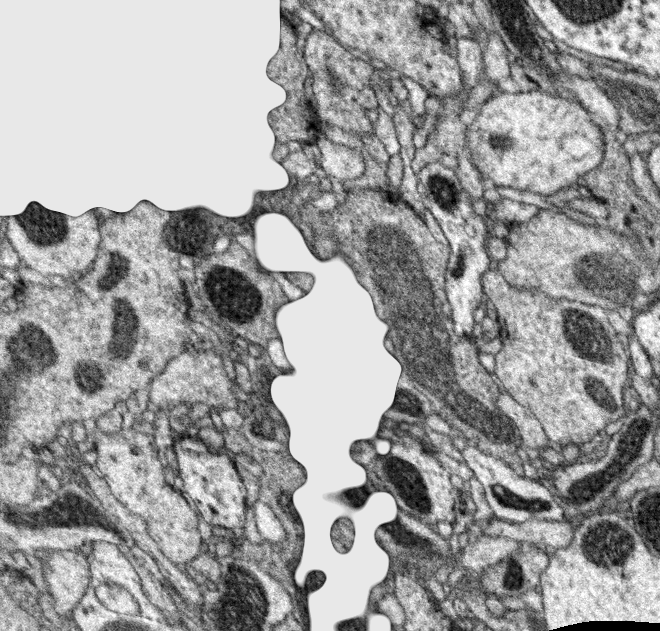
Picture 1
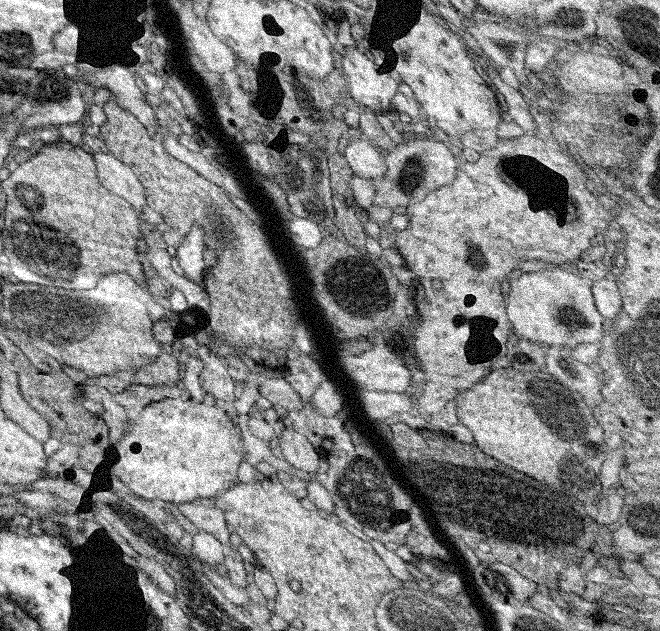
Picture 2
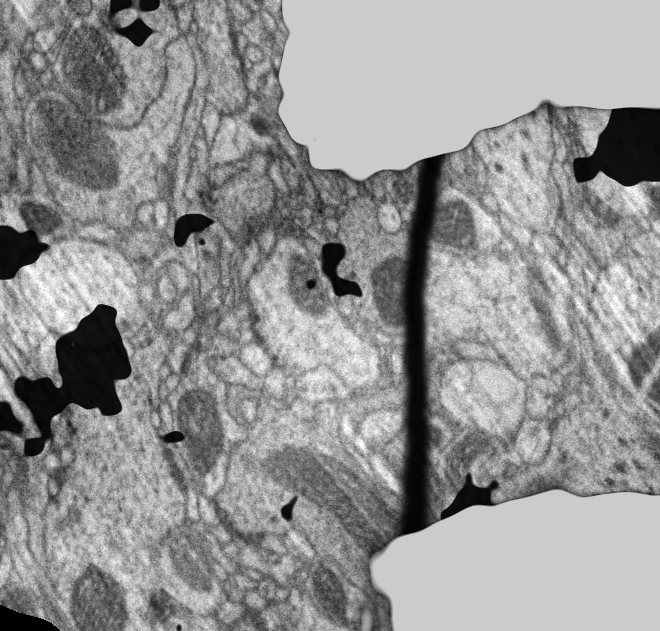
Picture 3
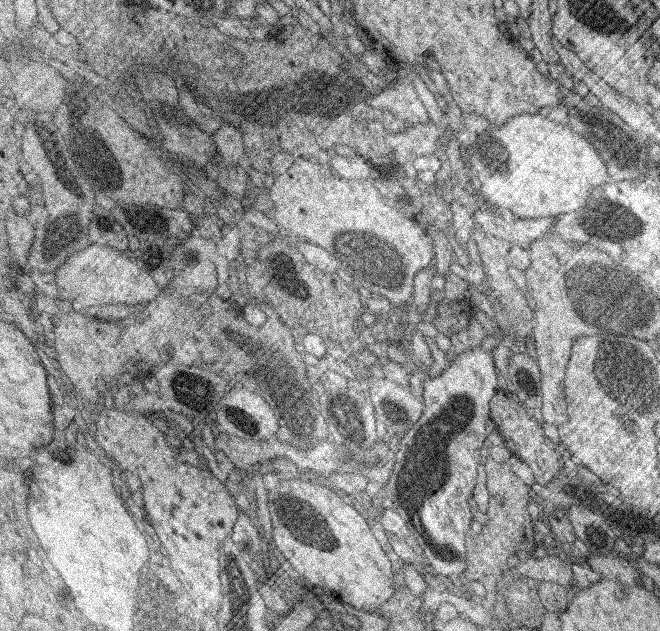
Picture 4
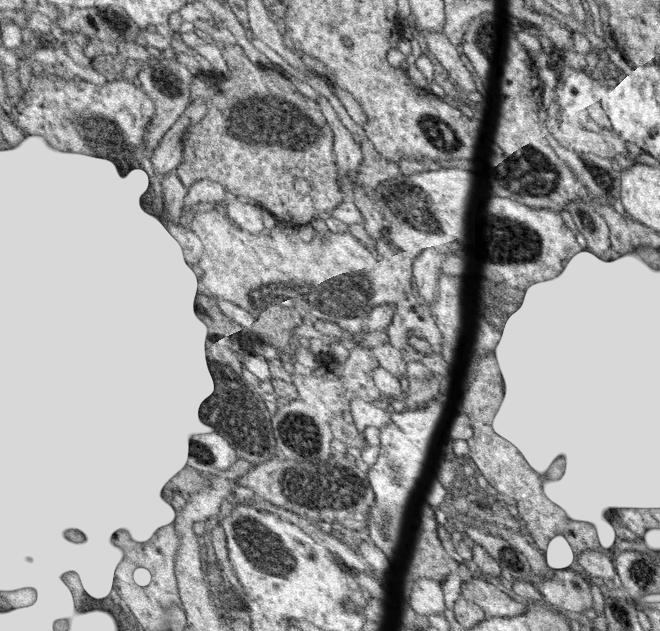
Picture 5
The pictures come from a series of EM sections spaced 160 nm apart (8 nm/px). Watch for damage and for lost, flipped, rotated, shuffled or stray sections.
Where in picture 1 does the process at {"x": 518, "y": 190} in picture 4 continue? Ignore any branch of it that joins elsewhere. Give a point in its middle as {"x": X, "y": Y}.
{"x": 540, "y": 142}

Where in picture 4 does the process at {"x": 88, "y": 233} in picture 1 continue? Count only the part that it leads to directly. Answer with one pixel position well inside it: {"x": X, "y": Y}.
{"x": 100, "y": 275}

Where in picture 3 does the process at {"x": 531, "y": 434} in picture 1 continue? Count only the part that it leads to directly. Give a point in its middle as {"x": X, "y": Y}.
{"x": 98, "y": 172}

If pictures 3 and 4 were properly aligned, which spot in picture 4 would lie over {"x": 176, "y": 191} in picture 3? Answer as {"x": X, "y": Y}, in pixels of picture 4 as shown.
{"x": 516, "y": 297}

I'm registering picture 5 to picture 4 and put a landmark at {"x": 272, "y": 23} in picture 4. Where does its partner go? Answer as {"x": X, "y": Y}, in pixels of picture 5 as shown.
{"x": 206, "y": 58}

